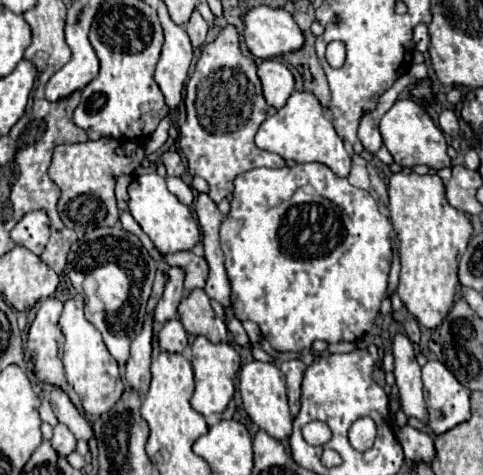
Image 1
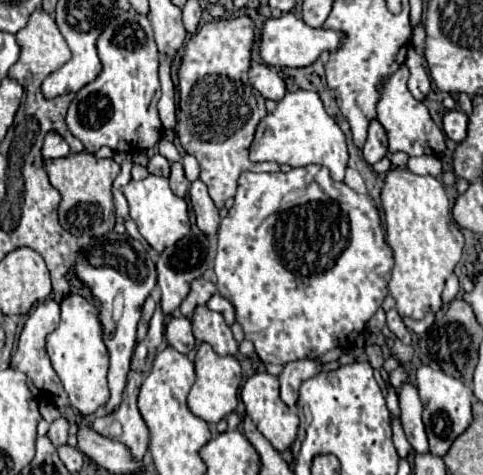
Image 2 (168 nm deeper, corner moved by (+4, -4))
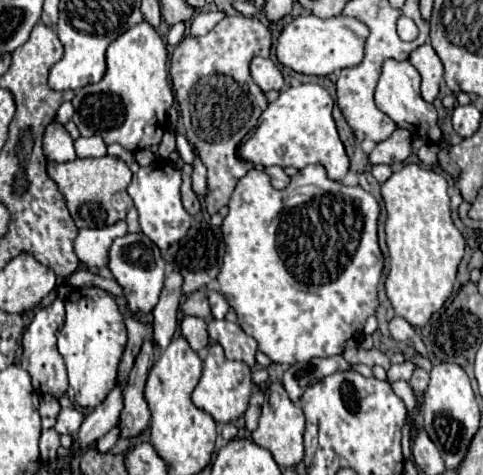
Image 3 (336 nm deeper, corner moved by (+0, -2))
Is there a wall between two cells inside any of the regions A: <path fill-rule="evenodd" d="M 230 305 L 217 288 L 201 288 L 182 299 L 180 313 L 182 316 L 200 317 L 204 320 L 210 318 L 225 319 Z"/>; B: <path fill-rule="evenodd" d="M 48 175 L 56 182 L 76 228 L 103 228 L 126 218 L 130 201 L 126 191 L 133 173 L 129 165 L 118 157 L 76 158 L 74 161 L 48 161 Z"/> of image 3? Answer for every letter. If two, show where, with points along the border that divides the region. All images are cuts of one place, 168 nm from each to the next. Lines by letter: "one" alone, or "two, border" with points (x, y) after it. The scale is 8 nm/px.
A: two, border (208, 288), (206, 290), (207, 299), (213, 317)
B: one

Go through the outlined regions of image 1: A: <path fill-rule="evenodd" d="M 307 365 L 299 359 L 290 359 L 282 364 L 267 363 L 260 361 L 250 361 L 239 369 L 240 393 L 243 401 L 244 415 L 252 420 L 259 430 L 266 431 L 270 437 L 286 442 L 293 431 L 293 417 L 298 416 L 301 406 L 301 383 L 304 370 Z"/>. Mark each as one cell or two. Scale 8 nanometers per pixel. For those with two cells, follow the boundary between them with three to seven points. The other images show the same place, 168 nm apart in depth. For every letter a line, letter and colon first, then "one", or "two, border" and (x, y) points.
A: two, border (279, 364), (279, 369), (285, 378), (286, 397), (292, 418)

